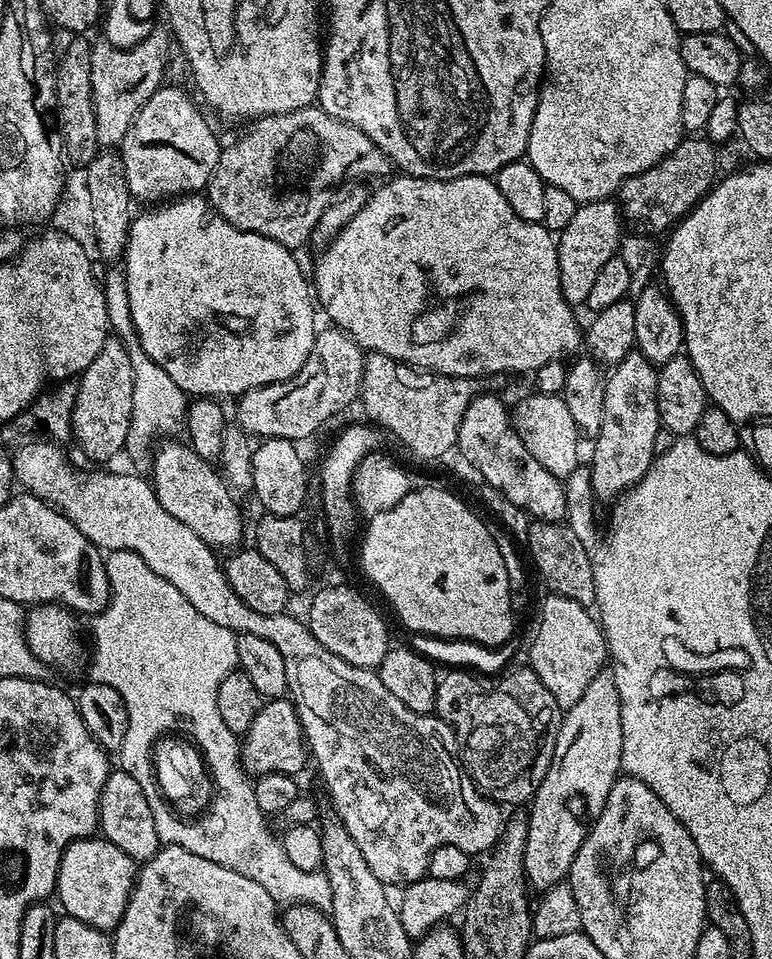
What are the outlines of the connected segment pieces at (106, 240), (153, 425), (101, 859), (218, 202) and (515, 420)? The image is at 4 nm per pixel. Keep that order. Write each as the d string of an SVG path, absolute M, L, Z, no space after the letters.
M100 150L96 157L83 169L82 185L89 192L91 209L94 210L94 238L99 259L116 262L123 257L128 244L128 231L134 219L134 201L130 186L126 186L126 170L122 166L119 151Z
M138 334L133 335L132 340L128 340L124 346L129 352L131 365L136 364L136 373L133 374L132 421L124 447L127 454L132 455L134 459L147 461L154 448L152 440L175 437L176 431L185 427L190 400L180 389L178 382L174 382L174 378L170 378L170 374L166 374L166 370L154 363L150 354L146 354L146 350L142 350Z
M85 838L76 840L62 854L58 866L58 878L56 879L55 899L60 899L59 907L67 915L78 918L90 926L94 926L100 932L111 933L122 922L122 914L128 905L128 899L132 888L136 885L136 873L138 871L137 861L130 858L118 846L114 846L103 838Z
M309 106L307 108L299 108L293 112L286 114L278 114L277 116L261 116L251 125L252 128L245 136L234 141L232 145L225 147L218 158L218 166L214 170L214 174L210 178L206 189L206 199L211 204L212 209L222 217L226 222L230 222L238 230L246 230L254 234L262 234L262 238L270 238L274 242L278 242L282 246L293 250L300 250L300 247L307 245L311 238L311 231L318 226L318 222L322 218L322 214L326 210L326 206L330 206L332 201L332 193L340 187L341 184L348 182L364 182L367 176L384 176L389 175L390 161L388 155L383 152L374 142L370 142L370 138L366 138L366 134L362 134L362 130L358 130L354 126L350 126L346 122L342 122L338 118L334 118L330 114L326 114L326 110L322 110L318 106Z
M536 392L531 395L514 408L511 413L512 425L516 428L518 436L522 438L526 450L530 450L530 454L534 454L534 458L538 458L538 462L542 462L542 466L550 470L550 474L567 478L582 464L580 460L582 434L570 414L570 406L566 406L564 397L560 394L548 395Z

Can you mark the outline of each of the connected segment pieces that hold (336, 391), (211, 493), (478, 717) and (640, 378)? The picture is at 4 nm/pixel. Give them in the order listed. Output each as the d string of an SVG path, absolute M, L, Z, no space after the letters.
M341 328L317 331L310 358L289 380L267 384L244 393L237 401L235 421L252 438L301 442L312 436L331 416L356 404L363 386L365 349Z
M172 438L161 443L150 460L150 483L156 491L158 502L162 502L162 510L167 510L173 518L178 518L178 522L190 526L190 530L194 530L194 534L198 534L198 538L202 538L202 542L214 550L235 549L239 545L236 543L244 536L244 520L236 505L237 497L223 475L209 461L203 460L191 444L179 444L178 441L179 439Z
M523 667L517 672L508 670L497 675L468 674L470 676L465 680L463 671L448 670L444 672L445 676L443 673L439 677L436 685L435 715L448 725L453 737L461 735L458 760L463 771L467 775L469 772L473 782L484 788L483 795L487 799L501 806L524 806L536 795L538 786L542 786L542 778L546 778L546 770L550 770L560 723L564 721L564 712L558 702L554 702L554 694L542 686L542 678L538 678L531 667Z
M639 350L630 351L607 373L604 381L602 430L592 448L593 489L597 497L609 502L624 495L643 478L657 454L654 440L661 427L658 414L658 368Z

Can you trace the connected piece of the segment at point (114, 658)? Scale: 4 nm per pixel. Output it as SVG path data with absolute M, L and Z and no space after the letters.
M118 550L107 553L104 557L106 574L110 582L112 597L102 611L91 617L92 640L90 636L90 664L92 660L91 679L98 684L109 684L122 694L122 702L126 702L128 729L126 740L134 740L138 736L146 738L146 728L150 724L158 724L158 728L166 728L172 732L152 732L150 740L146 740L146 764L150 770L152 786L158 792L158 798L166 806L168 812L168 832L186 818L186 824L194 820L194 826L200 820L214 820L214 804L218 800L228 800L228 810L234 808L234 790L240 790L240 814L236 818L236 828L222 830L222 850L200 850L206 852L210 862L224 864L233 868L238 874L246 874L254 878L270 894L277 905L312 904L315 908L331 909L332 895L330 882L323 871L307 872L298 870L298 866L290 866L290 858L286 858L286 850L279 839L272 837L268 829L269 821L264 812L258 810L258 802L254 799L253 781L245 772L242 763L242 744L237 733L222 722L222 714L218 714L218 686L222 678L226 678L238 668L237 633L226 630L226 626L218 626L210 622L210 618L202 618L174 586L166 578L154 574L146 562L136 552Z

